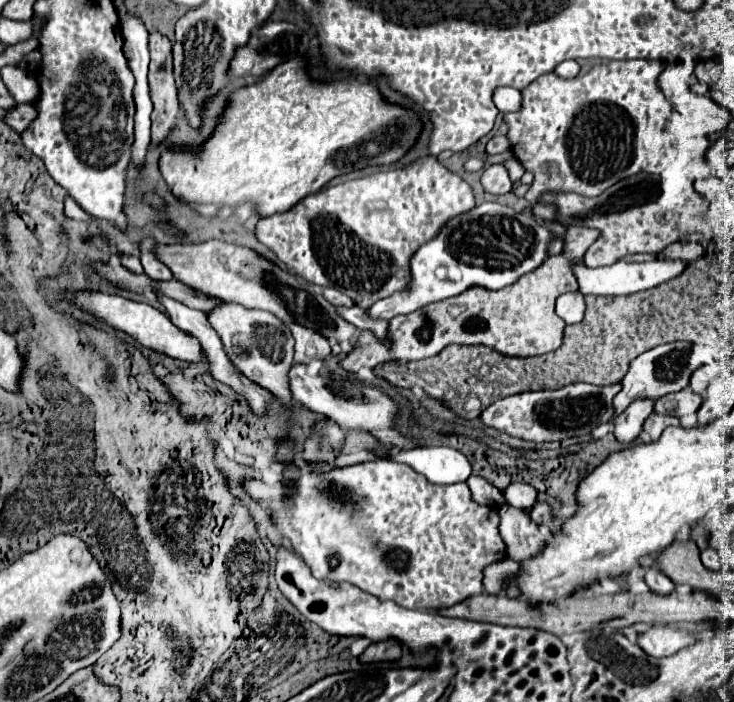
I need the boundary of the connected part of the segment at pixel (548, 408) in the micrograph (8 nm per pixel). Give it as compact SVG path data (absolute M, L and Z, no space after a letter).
M572 383L562 389L544 389L544 391L526 391L512 397L498 399L482 413L482 421L488 427L502 429L514 437L526 441L562 441L568 437L588 435L596 425L608 423L612 417L612 399L620 391L620 385L596 387L590 383Z

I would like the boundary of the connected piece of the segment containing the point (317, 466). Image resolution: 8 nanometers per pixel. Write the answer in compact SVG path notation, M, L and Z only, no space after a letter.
M318 421L312 427L312 433L308 435L304 443L302 457L308 463L306 469L310 473L320 471L332 471L334 459L338 457L342 445L344 445L346 433L334 423L334 421Z

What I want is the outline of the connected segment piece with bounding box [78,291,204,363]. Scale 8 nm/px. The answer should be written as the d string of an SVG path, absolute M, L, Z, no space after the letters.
M82 291L78 293L78 305L98 317L102 317L108 325L122 329L124 333L132 335L134 339L138 339L144 347L150 347L158 353L164 353L168 357L180 359L180 361L204 361L202 355L202 347L198 347L198 341L192 335L186 335L186 331L180 331L178 327L174 327L174 323L170 323L170 317L146 303L138 303L138 301L128 301L124 297L118 295L106 295L106 293L90 293L90 291Z

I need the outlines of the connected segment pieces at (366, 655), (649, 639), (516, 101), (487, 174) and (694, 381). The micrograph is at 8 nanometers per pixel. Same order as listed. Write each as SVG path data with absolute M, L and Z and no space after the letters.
M380 641L380 643L372 643L362 655L360 655L360 663L394 663L402 657L402 649L398 647L398 643L394 641Z
M660 625L650 627L642 633L638 633L638 645L646 651L650 657L668 657L678 653L682 647L690 647L694 643L694 635L682 627L674 625Z
M498 87L494 91L494 103L500 113L512 113L522 107L522 95L518 89L510 87Z
M488 165L488 169L482 175L482 187L486 193L492 195L504 195L512 189L512 181L508 177L508 171L504 165Z
M694 371L692 379L690 379L690 389L692 389L694 393L704 393L706 385L708 385L708 377L706 377L702 371Z

